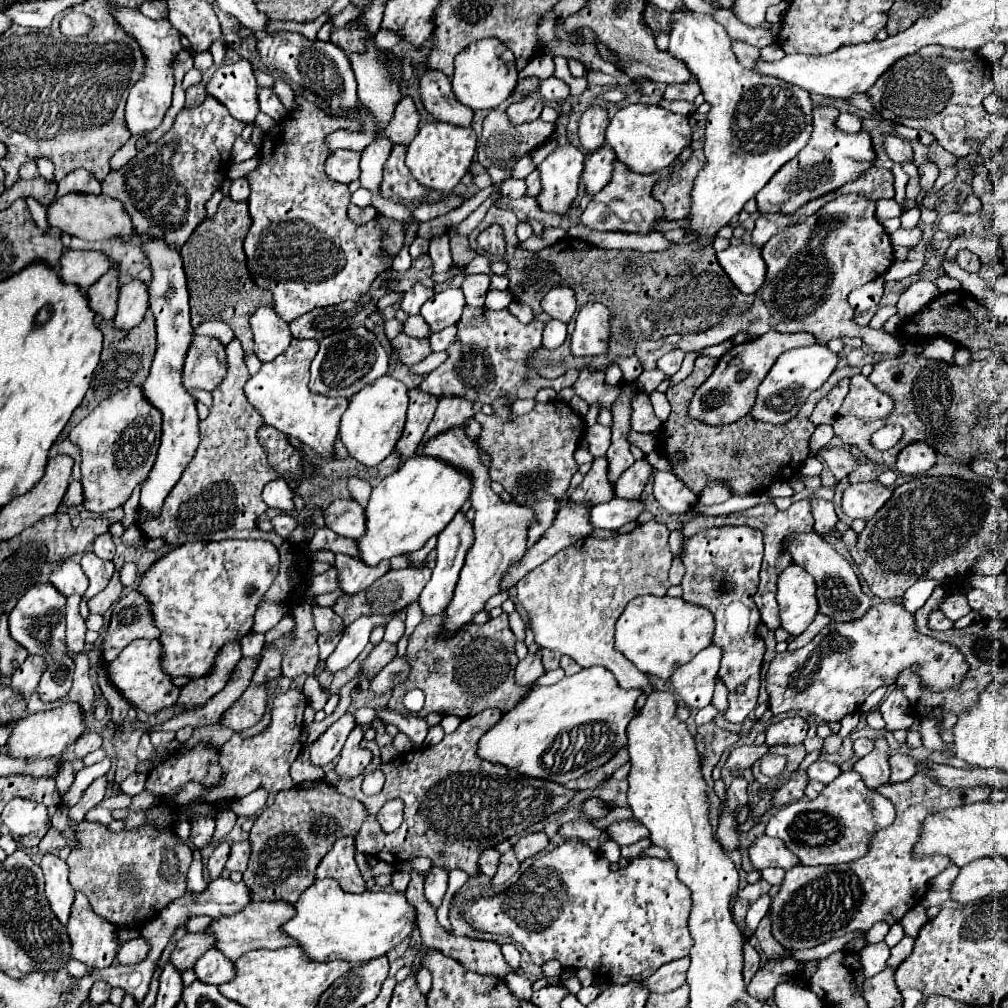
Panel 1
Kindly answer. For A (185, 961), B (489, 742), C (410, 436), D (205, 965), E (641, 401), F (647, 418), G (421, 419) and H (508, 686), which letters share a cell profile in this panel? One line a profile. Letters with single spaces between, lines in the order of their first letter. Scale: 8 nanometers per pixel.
A
B
C G
D
E F
H

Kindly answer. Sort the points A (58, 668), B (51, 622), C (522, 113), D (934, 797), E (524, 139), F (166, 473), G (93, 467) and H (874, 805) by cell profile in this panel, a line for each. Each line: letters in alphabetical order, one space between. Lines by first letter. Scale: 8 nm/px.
A B
C
D
E
F
G
H

